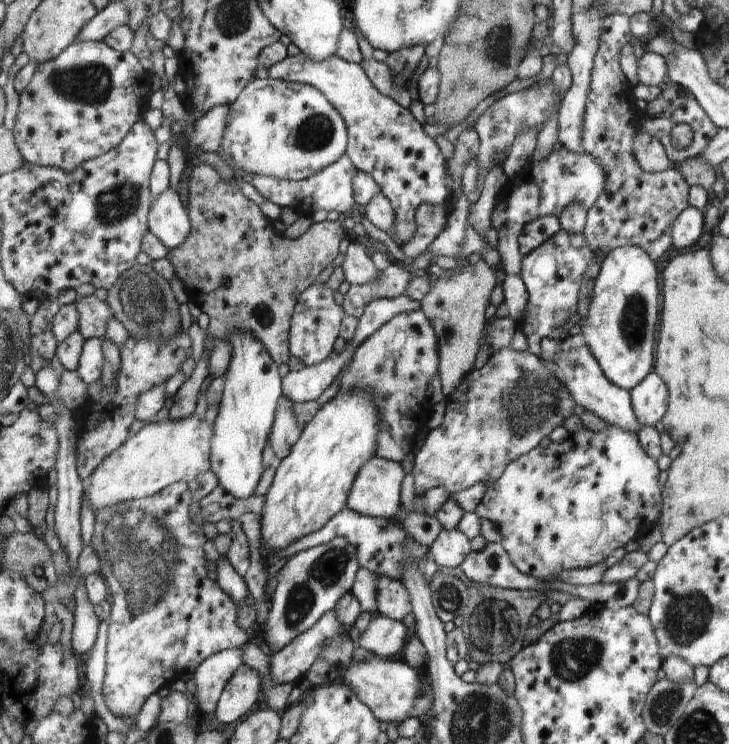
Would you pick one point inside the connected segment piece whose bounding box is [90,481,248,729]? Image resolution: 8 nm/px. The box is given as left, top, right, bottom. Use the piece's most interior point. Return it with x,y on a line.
167,617

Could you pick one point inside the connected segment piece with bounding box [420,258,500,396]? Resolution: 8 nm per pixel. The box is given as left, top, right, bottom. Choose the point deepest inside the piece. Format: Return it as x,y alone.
455,305

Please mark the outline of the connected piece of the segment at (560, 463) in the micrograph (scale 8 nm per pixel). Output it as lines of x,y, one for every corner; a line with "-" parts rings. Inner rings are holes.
607,424
606,428
598,432
584,427
562,443
551,442
547,447
538,446
513,460
502,472
500,479
486,485
486,492
475,513
498,526
500,542
506,549
510,562
522,574
545,580
556,576
560,570
598,565
617,548
626,548
632,540
642,540
654,524
660,524
665,497
654,504
654,492
650,492
660,492
658,474
661,474
661,470
657,462
642,448
637,433
612,424

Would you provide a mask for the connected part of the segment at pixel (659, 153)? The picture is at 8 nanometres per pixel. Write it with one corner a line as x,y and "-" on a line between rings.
637,134
634,143
638,164
646,172
659,173
670,169
671,160
666,156
662,143
650,134

